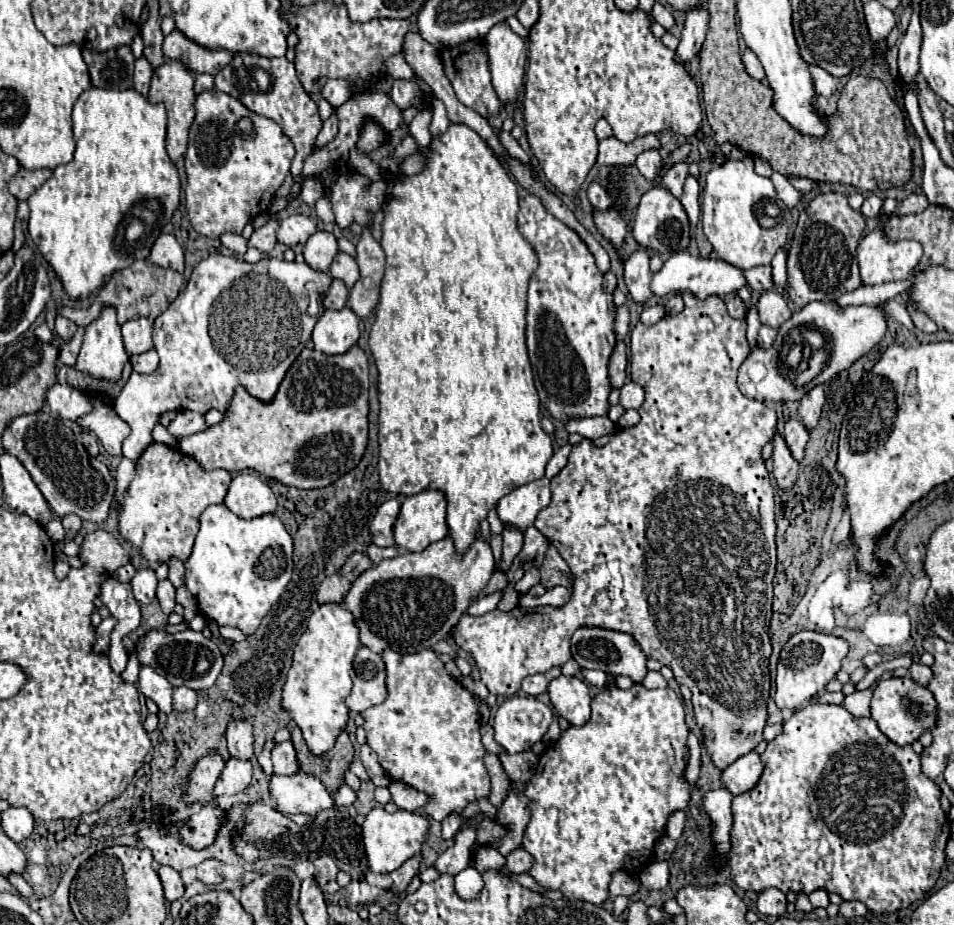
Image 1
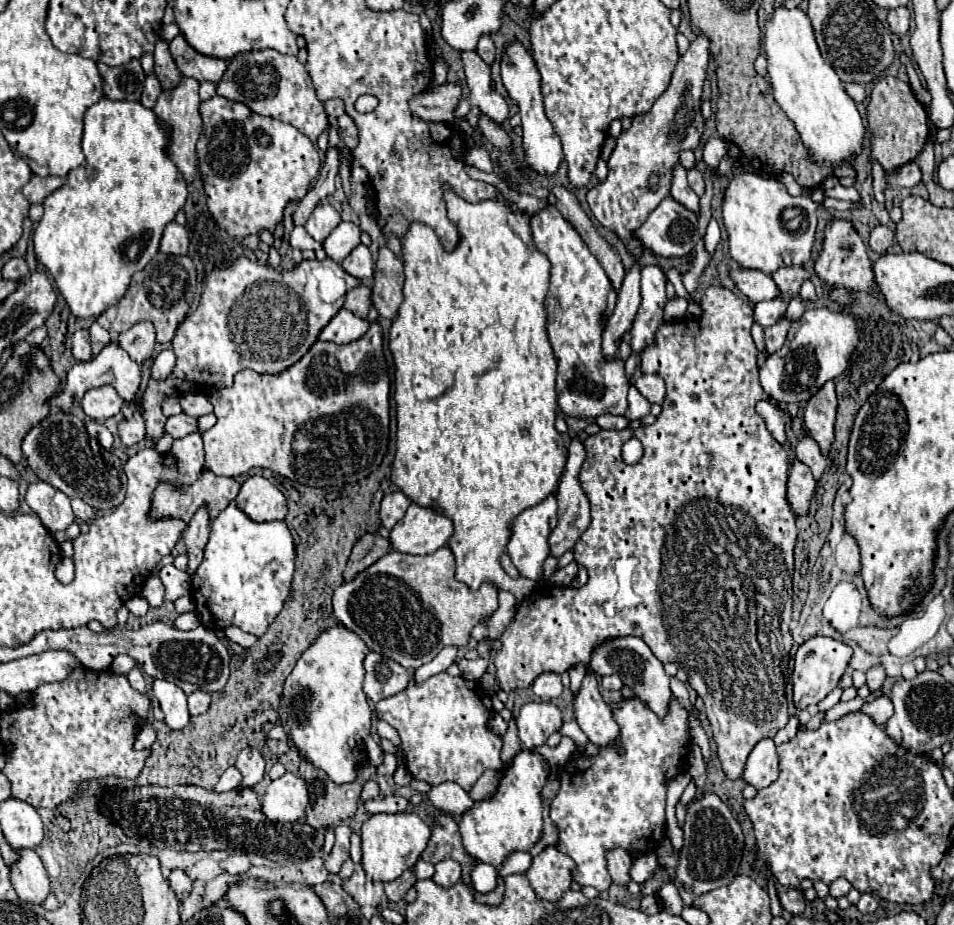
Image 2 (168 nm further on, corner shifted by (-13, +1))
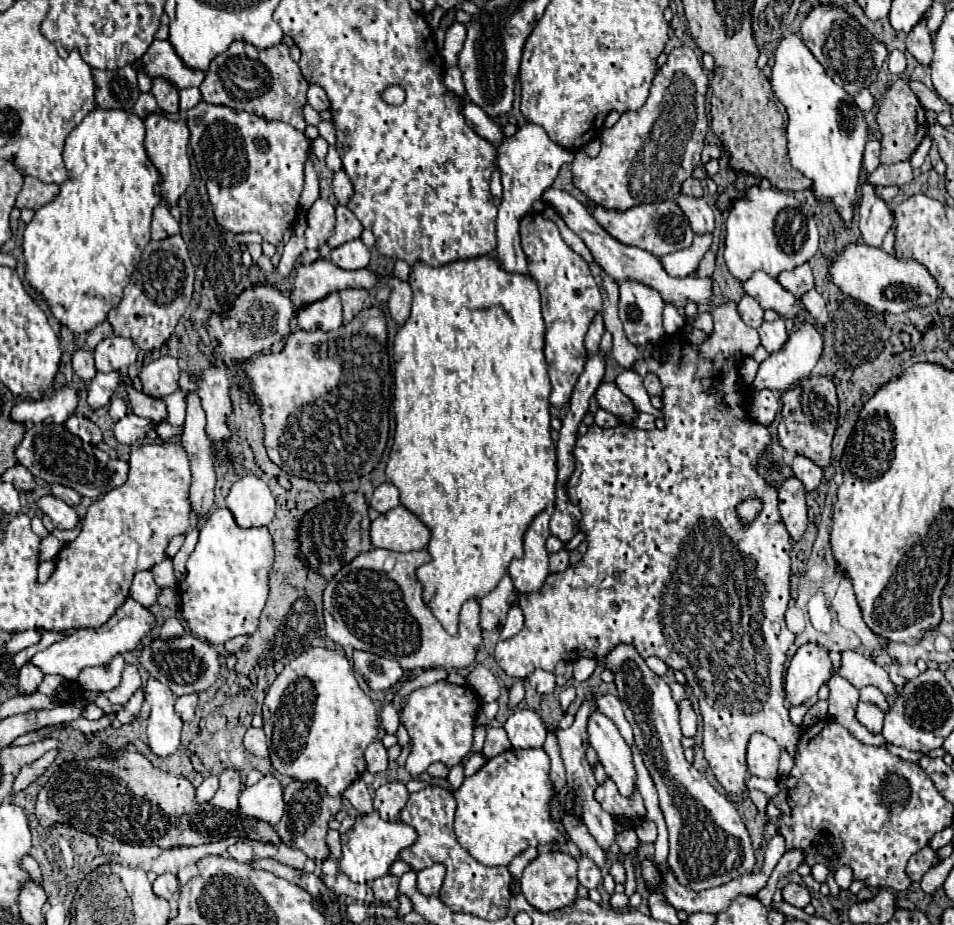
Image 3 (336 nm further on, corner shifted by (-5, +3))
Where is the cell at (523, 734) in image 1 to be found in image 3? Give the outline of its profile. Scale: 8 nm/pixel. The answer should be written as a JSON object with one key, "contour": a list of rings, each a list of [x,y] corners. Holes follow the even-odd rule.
{"contour":[[[531,708],[515,710],[505,722],[505,730],[513,748],[541,748],[547,738],[543,718]]]}

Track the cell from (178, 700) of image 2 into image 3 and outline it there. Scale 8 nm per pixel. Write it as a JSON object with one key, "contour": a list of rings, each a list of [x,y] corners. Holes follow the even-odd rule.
{"contour":[[[149,678],[145,686],[145,700],[151,704],[151,716],[147,726],[149,746],[157,756],[169,756],[179,748],[181,718],[175,714],[173,704],[177,700],[167,686]]]}

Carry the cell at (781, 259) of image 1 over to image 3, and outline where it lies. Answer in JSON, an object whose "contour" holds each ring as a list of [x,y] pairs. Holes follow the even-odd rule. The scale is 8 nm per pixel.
{"contour":[[[809,290],[807,294],[801,296],[801,302],[809,310],[809,314],[817,322],[817,326],[823,328],[827,322],[827,308],[825,308],[825,300],[821,298],[821,294],[817,290]]]}

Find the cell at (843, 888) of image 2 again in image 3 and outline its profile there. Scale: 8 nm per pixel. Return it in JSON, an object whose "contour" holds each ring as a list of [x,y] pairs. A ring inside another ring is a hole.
{"contour":[[[841,866],[841,868],[835,872],[835,882],[839,884],[839,888],[841,888],[841,890],[847,890],[847,888],[849,888],[849,884],[853,882],[853,872],[851,872],[851,868]]]}

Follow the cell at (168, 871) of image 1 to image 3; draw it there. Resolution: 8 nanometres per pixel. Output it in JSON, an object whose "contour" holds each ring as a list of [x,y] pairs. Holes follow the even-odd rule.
{"contour":[[[161,874],[153,882],[153,892],[165,900],[173,898],[179,892],[179,888],[181,888],[181,884],[179,884],[177,876],[173,876],[173,874]]]}

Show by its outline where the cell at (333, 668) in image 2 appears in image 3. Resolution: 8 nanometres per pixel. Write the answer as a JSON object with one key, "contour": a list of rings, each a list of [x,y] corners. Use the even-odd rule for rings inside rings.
{"contour":[[[309,648],[295,660],[291,660],[269,688],[263,704],[263,730],[269,740],[269,756],[273,766],[297,780],[319,782],[331,796],[341,796],[343,790],[355,782],[367,768],[363,752],[377,740],[379,722],[377,708],[359,688],[351,660],[337,650]]]}

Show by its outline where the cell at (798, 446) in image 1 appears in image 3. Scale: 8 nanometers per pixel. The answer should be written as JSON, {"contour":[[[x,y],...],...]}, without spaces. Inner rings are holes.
{"contour":[[[797,454],[797,456],[793,458],[791,470],[793,470],[793,474],[803,482],[803,486],[805,486],[807,492],[815,490],[815,488],[821,484],[823,470],[821,470],[815,462],[811,462],[809,458],[805,458],[805,456],[801,456],[801,454]]]}

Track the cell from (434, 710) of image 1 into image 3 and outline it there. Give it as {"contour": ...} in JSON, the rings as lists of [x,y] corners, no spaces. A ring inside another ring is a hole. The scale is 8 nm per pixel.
{"contour":[[[447,680],[435,682],[427,688],[417,688],[405,696],[405,704],[399,708],[399,722],[407,728],[411,738],[411,752],[407,758],[407,772],[415,778],[423,774],[433,762],[441,762],[447,768],[463,764],[465,756],[473,748],[473,724],[477,716],[479,700],[469,686],[449,684]]]}

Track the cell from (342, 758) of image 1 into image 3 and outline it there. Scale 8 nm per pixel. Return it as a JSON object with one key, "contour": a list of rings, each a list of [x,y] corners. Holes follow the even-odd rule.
{"contour":[[[291,780],[285,788],[285,814],[279,822],[279,836],[287,846],[303,850],[309,858],[325,860],[329,856],[329,846],[325,842],[329,820],[341,810],[341,796],[329,796],[317,782],[299,782]]]}

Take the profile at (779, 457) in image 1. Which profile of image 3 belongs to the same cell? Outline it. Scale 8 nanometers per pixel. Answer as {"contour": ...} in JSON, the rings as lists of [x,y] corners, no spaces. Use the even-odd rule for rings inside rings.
{"contour":[[[791,476],[785,478],[779,486],[779,512],[787,532],[793,540],[799,540],[807,528],[807,504],[803,484]]]}

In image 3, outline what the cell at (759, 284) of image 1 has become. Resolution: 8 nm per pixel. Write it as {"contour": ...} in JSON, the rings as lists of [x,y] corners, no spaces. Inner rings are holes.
{"contour":[[[805,262],[803,266],[797,266],[793,270],[785,270],[783,274],[779,274],[777,282],[785,290],[791,290],[791,294],[795,294],[799,298],[801,294],[805,294],[807,290],[813,288],[813,274],[811,274],[809,264]]]}

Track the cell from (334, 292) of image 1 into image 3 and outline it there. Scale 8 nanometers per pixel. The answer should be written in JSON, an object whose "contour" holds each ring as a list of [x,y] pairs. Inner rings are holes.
{"contour":[[[347,288],[347,290],[341,290],[339,296],[341,296],[341,302],[343,302],[343,320],[351,322],[363,310],[363,306],[369,298],[369,292]]]}

